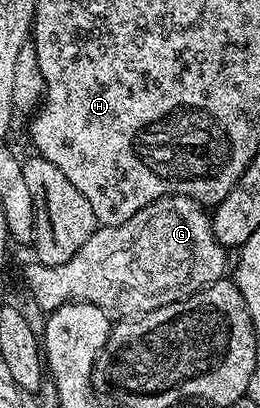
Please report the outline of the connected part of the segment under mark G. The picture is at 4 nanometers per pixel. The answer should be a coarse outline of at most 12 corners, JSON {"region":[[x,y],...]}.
{"region":[[166,194],[28,267],[43,312],[133,320],[221,280],[207,207]]}

